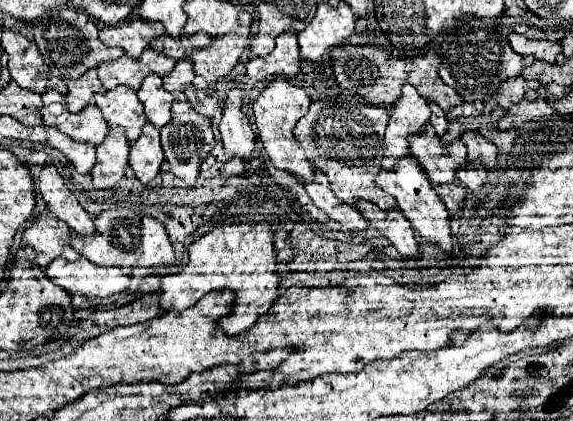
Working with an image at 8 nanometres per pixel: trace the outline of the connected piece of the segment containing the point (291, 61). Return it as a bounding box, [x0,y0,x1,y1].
[247,32,299,82]

